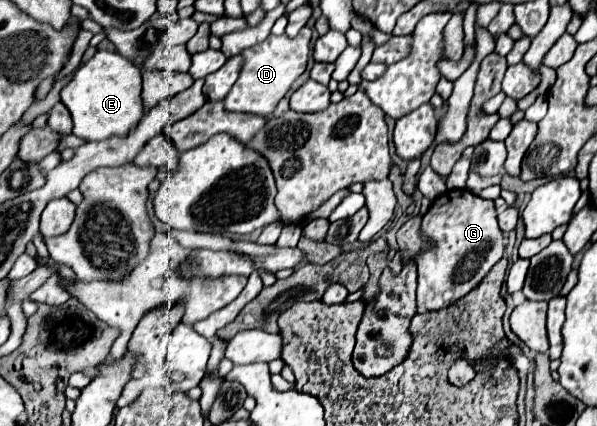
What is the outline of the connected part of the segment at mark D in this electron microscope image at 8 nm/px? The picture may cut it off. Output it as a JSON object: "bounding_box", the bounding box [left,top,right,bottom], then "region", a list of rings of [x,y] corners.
{"bounding_box":[224,26,312,116],"region":[[[304,26],[298,36],[274,36],[270,34],[264,42],[254,44],[242,52],[244,66],[240,72],[240,78],[224,98],[224,108],[230,112],[244,112],[244,114],[256,114],[256,116],[270,116],[276,108],[276,104],[284,98],[284,94],[290,90],[292,82],[306,70],[306,62],[312,54],[310,50],[310,36],[312,30]]]}

